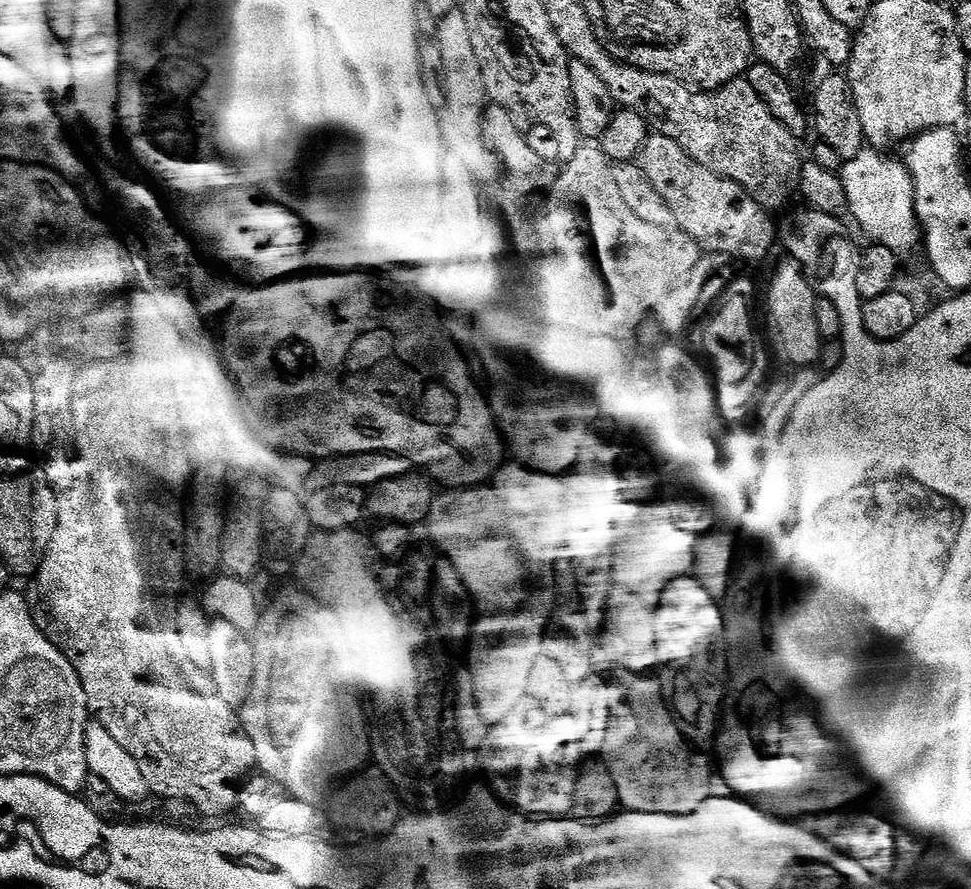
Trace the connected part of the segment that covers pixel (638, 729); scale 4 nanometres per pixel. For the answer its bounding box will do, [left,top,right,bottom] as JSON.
[606,672,714,814]

